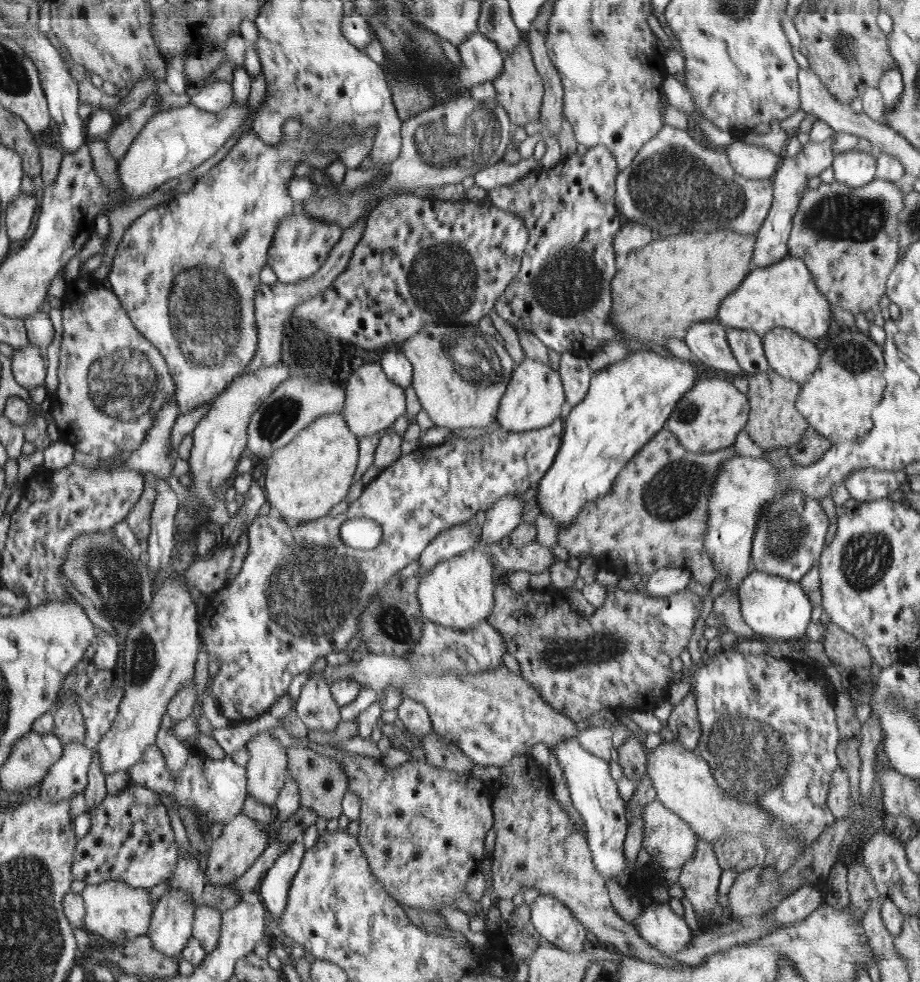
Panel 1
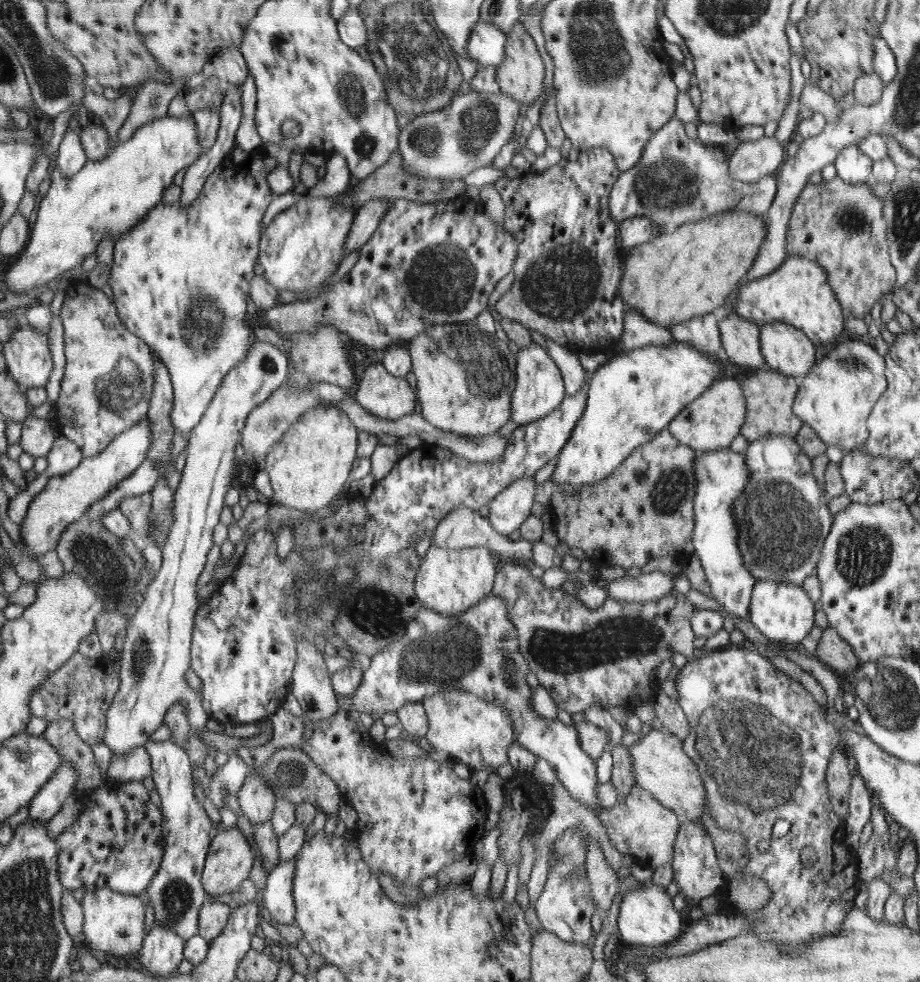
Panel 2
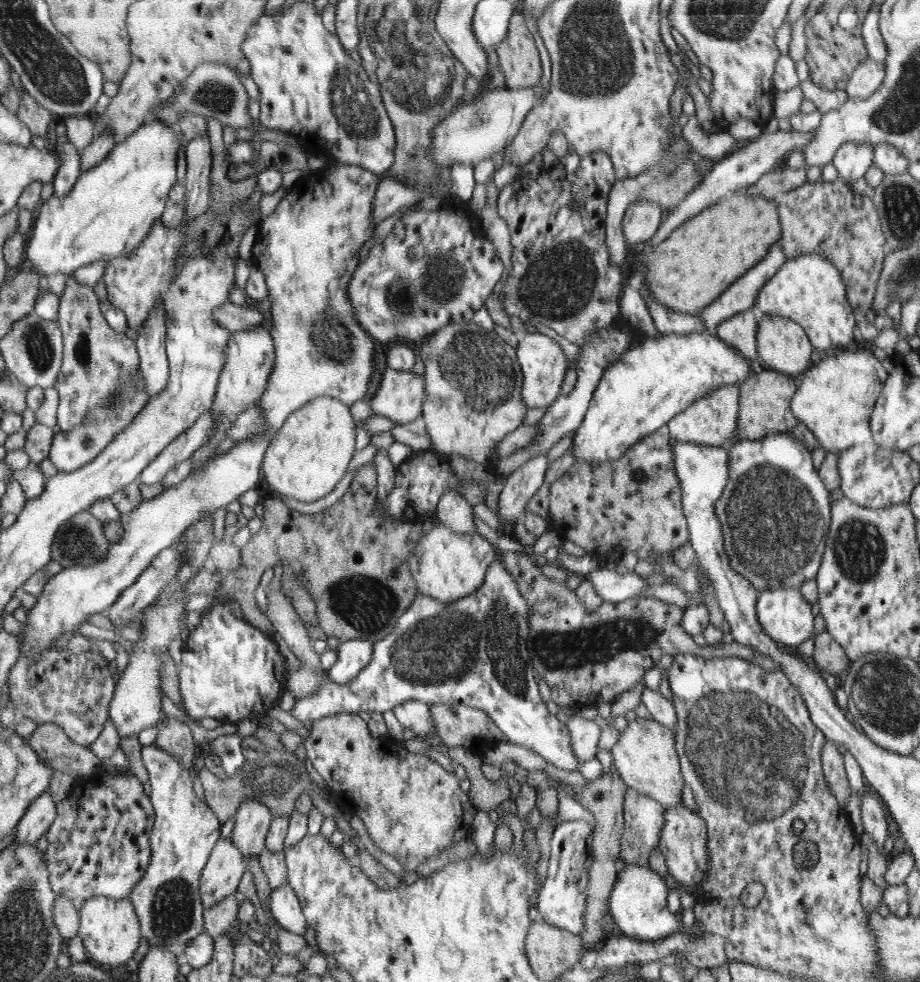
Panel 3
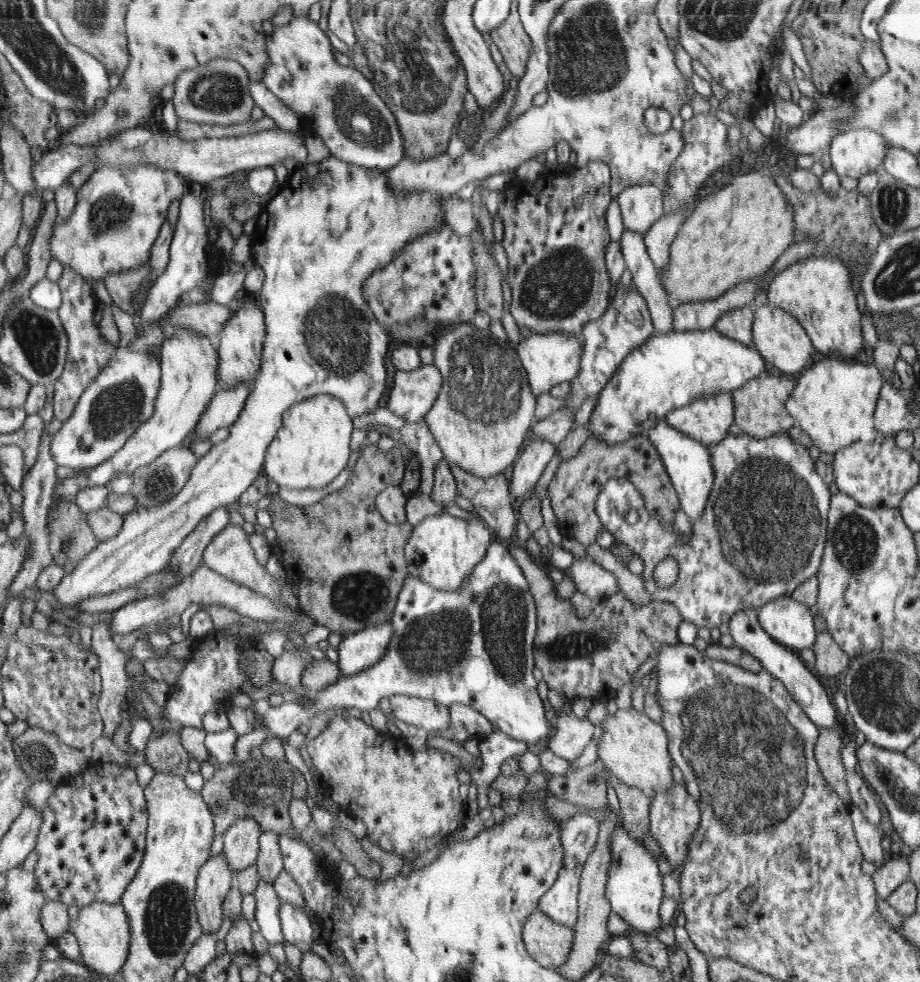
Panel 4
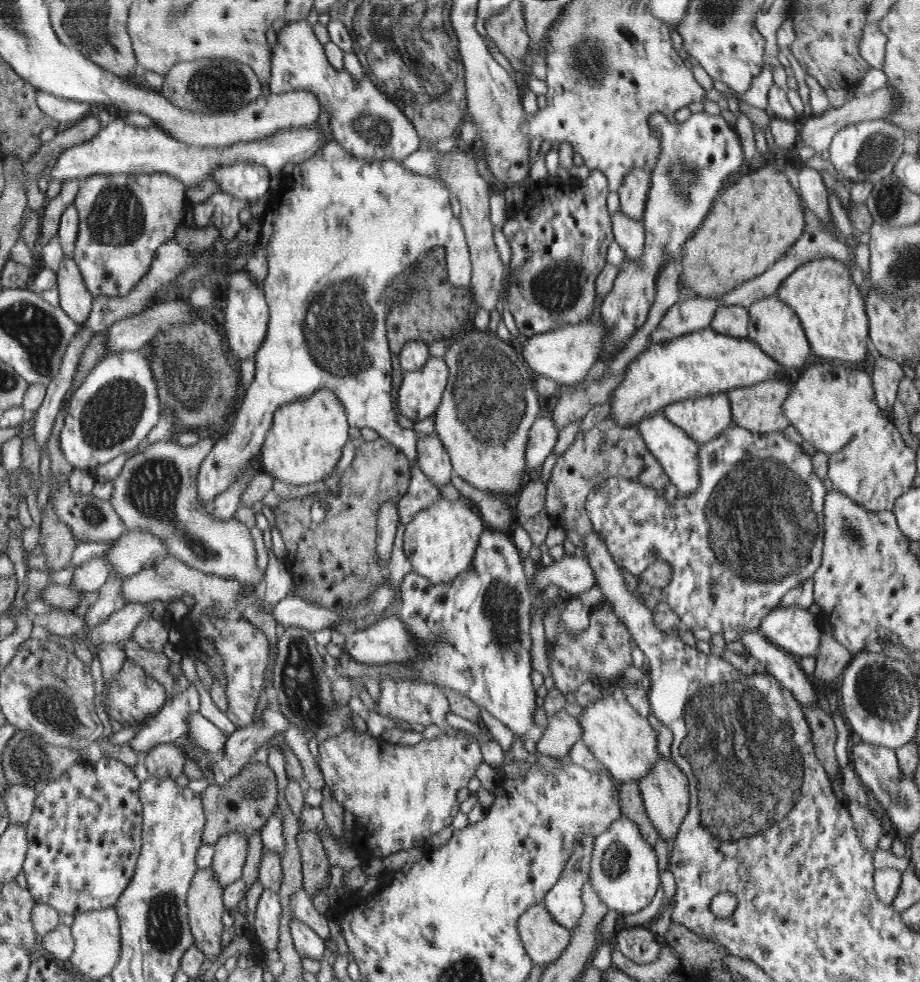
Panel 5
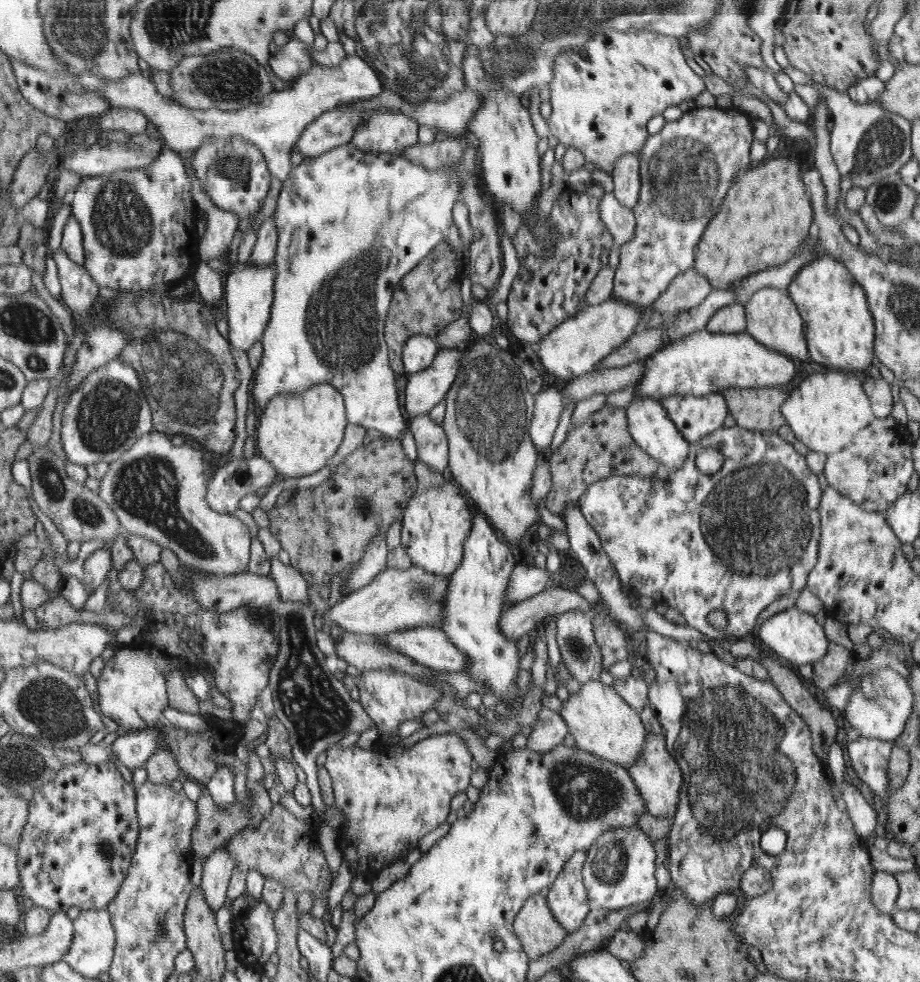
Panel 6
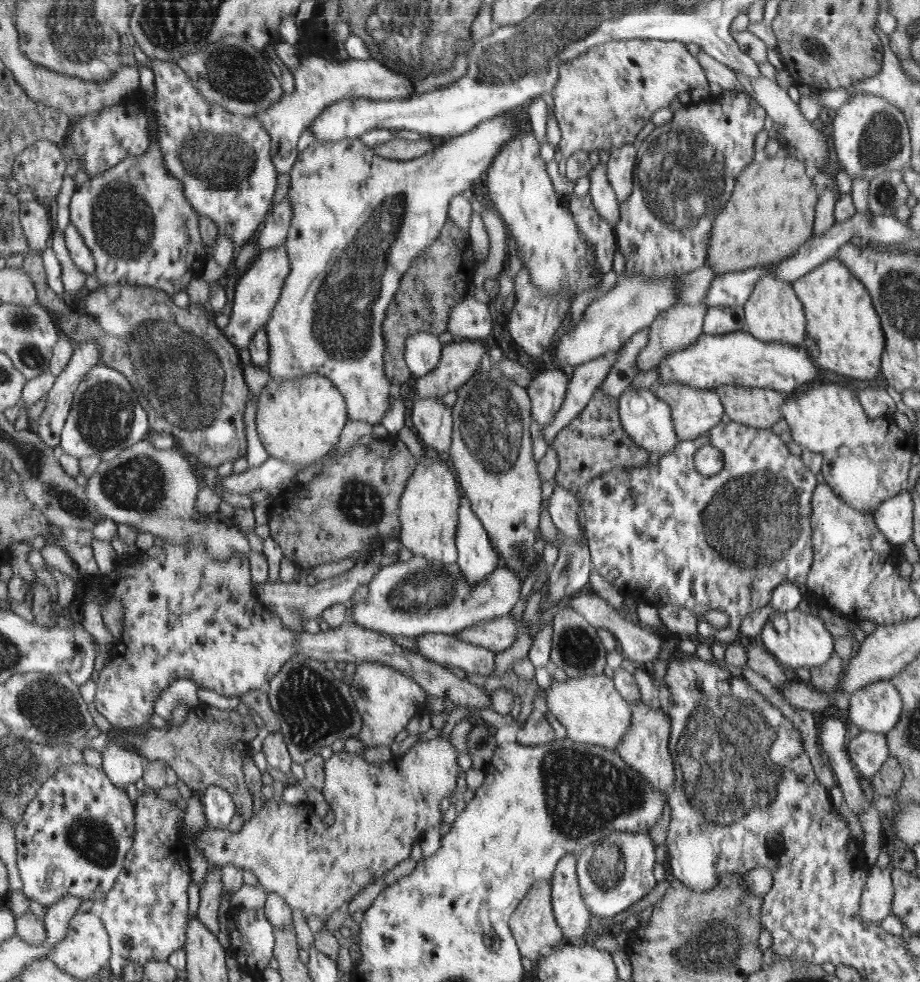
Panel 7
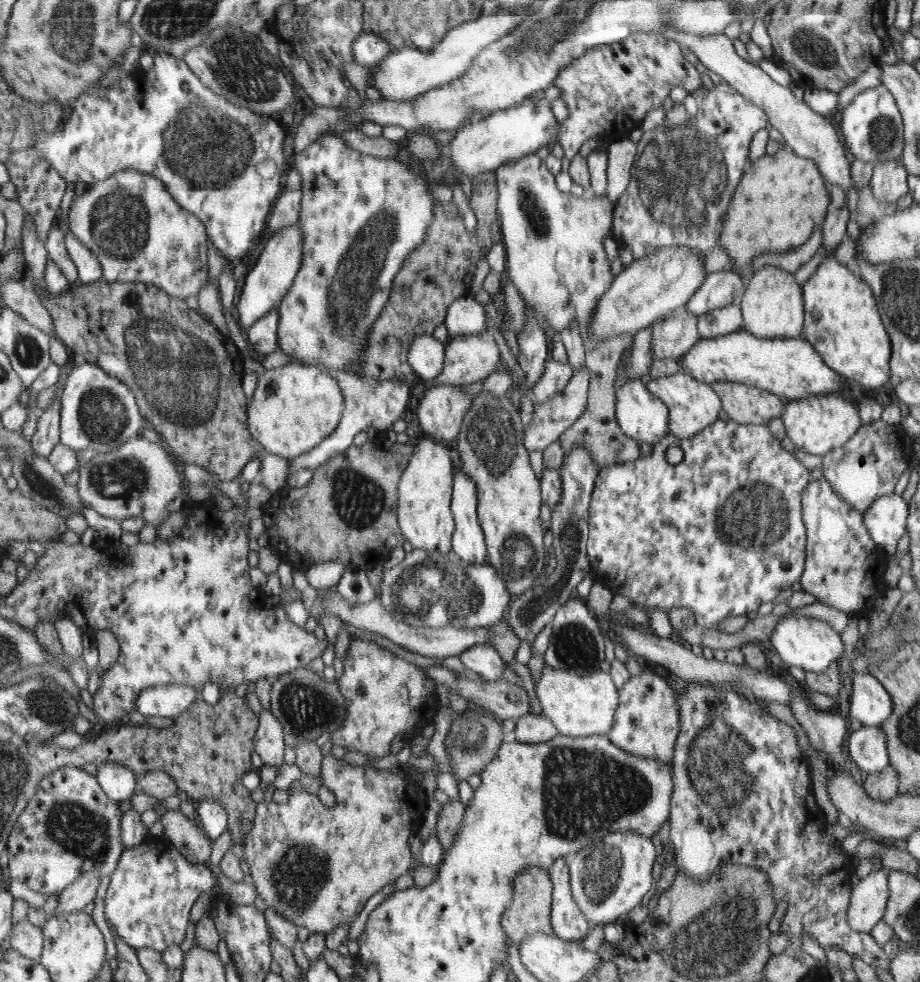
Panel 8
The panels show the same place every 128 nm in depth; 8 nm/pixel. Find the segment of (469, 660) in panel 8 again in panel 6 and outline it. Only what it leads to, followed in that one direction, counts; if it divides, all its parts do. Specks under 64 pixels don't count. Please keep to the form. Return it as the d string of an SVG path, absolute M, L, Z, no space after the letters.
M409 628L377 637L381 637L381 642L385 646L409 656L414 662L432 670L467 670L469 658L448 640L443 630L438 628Z

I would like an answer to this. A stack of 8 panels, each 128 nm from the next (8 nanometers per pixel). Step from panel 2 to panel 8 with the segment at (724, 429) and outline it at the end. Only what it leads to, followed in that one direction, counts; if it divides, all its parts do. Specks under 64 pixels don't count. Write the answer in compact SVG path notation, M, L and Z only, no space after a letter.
M678 372L670 376L646 379L647 388L655 393L670 409L670 433L674 436L692 438L706 427L718 420L720 400L718 393L709 384L698 381L686 372Z

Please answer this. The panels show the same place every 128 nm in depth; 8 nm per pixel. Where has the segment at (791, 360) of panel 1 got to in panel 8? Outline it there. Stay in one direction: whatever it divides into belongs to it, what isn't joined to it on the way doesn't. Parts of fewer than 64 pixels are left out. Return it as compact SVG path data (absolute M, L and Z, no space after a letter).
M764 266L756 270L748 286L739 297L738 303L744 315L746 330L757 337L769 339L801 337L805 312L803 309L802 289L794 273L786 272L778 266Z

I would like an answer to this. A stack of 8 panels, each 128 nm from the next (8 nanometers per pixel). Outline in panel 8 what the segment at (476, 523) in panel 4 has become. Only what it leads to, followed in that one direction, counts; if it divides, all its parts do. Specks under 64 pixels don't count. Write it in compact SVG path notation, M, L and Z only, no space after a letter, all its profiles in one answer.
M420 438L411 464L407 465L399 480L398 524L404 538L415 549L427 552L438 551L442 555L451 552L452 536L455 533L455 518L451 511L452 476L454 466L448 450L432 438Z

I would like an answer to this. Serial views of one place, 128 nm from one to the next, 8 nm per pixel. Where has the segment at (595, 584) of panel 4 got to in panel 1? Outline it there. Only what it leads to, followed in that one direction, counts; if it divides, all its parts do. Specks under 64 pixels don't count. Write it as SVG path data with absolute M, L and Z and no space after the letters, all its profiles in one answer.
M662 567L650 575L646 585L640 585L638 590L652 597L668 597L675 593L688 590L693 575L691 571L680 567Z

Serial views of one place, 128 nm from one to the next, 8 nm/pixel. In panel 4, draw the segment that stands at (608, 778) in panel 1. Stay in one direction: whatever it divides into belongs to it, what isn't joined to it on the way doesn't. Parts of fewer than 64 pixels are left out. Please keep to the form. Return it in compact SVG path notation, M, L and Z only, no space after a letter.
M500 540L488 547L487 554L469 575L468 581L456 592L444 592L409 575L399 593L399 603L391 618L392 636L384 656L371 667L353 674L340 676L336 682L325 686L304 701L286 699L279 706L270 707L260 718L256 730L237 736L235 757L228 765L250 759L252 748L261 748L268 738L284 739L296 730L305 728L315 714L329 708L358 708L361 711L378 709L382 698L391 695L408 695L439 701L440 704L464 704L483 714L498 730L510 739L536 745L550 743L554 730L544 716L534 680L534 634L536 634L536 608L522 569L516 564L508 544Z

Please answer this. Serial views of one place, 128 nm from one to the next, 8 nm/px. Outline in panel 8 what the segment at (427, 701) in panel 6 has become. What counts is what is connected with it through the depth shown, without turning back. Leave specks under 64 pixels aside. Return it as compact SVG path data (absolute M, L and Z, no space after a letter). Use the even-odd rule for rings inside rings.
M351 637L350 643L348 657L343 661L344 672L337 681L347 702L347 715L343 726L330 735L330 742L346 751L369 754L377 760L390 752L398 732L406 732L420 722L428 706L420 688L424 690L430 684L434 690L434 684L414 664L396 657L373 641ZM359 687L364 688L364 696L357 694Z

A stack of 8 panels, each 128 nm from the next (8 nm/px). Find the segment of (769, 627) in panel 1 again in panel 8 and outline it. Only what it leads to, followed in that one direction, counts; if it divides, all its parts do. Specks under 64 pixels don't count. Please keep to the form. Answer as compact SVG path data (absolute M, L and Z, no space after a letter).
M786 615L776 624L772 635L770 636L769 646L775 648L781 663L788 667L798 666L806 672L822 672L829 667L831 662L841 658L844 654L844 645L838 632L832 629L832 626L821 619L798 617L796 615Z

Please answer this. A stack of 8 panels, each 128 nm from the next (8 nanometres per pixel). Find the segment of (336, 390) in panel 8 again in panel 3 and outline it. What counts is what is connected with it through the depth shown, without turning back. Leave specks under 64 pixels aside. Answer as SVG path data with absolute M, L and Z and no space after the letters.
M320 396L287 416L263 458L264 479L271 493L310 503L324 498L336 488L356 452L355 420L350 411L351 407L343 401Z

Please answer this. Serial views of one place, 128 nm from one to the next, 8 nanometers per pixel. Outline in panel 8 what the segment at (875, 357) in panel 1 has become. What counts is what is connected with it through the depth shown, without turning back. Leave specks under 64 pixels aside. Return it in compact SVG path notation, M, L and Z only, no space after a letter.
M818 395L789 401L781 416L786 434L799 448L809 455L820 456L823 461L828 452L844 446L860 428L861 420L854 396Z

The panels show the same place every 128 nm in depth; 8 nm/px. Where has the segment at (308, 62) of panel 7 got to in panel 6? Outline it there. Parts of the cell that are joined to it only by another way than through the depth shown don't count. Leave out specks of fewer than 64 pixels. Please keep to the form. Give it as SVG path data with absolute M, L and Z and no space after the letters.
M346 55L337 67L327 67L315 62L310 71L304 72L288 90L272 92L271 95L260 99L259 103L251 104L242 111L222 111L218 109L200 110L185 108L175 103L156 88L154 81L149 74L136 73L136 76L127 76L120 80L102 78L92 71L82 71L77 74L77 80L89 88L99 90L108 100L113 108L136 109L144 114L147 121L150 121L158 133L164 137L167 146L183 160L187 175L191 181L191 195L198 206L210 214L216 206L205 191L203 182L195 175L189 167L189 158L205 142L211 139L220 139L227 142L228 139L239 138L255 144L268 161L268 168L271 168L272 176L281 181L286 180L293 169L290 164L290 153L294 149L298 138L303 132L324 112L331 111L340 102L351 102L370 98L380 94L385 87L382 76L369 65L362 56Z

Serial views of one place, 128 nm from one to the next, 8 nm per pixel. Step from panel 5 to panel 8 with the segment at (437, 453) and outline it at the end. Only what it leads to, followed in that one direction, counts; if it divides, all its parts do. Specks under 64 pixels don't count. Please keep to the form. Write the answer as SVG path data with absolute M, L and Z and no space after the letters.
M438 384L424 392L417 417L423 432L438 442L454 443L462 419L469 411L475 395L462 393L466 385Z

